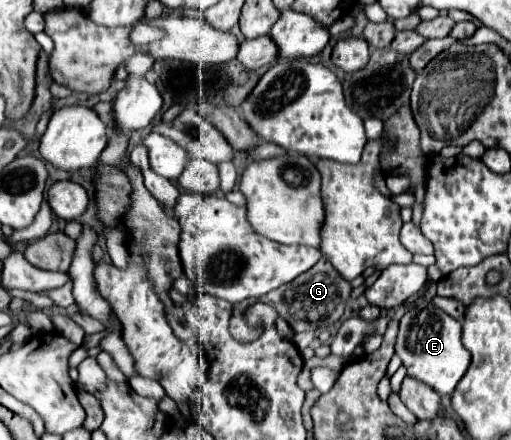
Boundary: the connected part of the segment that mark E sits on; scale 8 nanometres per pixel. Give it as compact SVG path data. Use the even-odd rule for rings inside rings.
M418 302L406 310L400 318L394 350L396 356L400 356L402 366L408 370L408 376L428 384L438 394L452 394L458 380L470 366L470 352L462 346L460 322L436 308L432 302Z

